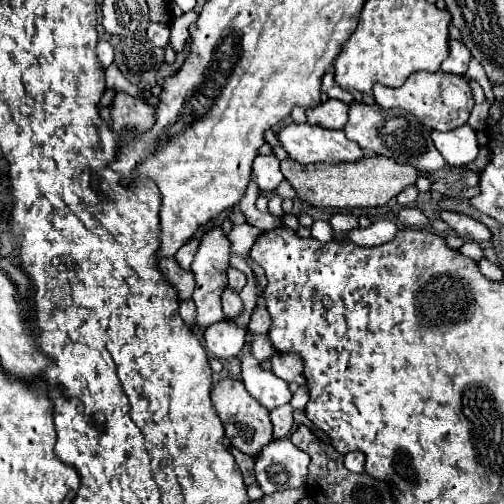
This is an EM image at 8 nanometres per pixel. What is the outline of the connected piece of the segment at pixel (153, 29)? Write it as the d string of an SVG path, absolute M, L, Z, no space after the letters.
M149 23L147 27L147 39L153 41L157 47L165 47L169 41L169 27L163 27L161 23Z

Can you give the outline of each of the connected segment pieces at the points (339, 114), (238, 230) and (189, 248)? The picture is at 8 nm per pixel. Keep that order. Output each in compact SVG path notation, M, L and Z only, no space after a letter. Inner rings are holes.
M329 99L319 107L307 111L307 123L319 125L325 129L343 129L347 123L347 105L339 99Z
M247 223L235 225L231 229L231 233L227 235L227 239L231 241L231 255L239 255L243 259L249 259L251 247L259 235L261 235L261 231L257 227L249 227Z
M191 239L189 243L185 243L185 245L177 251L175 261L177 261L183 269L189 269L189 267L191 267L191 263L193 263L193 259L195 259L197 249L199 249L199 239Z

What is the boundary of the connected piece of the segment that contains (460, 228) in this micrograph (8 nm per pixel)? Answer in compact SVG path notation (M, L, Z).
M441 211L441 219L459 235L465 239L473 239L477 243L489 241L491 239L491 231L477 219L463 215L463 213L453 213L453 211Z

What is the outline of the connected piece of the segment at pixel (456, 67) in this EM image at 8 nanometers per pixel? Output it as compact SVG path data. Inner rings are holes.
M449 39L449 57L447 61L441 63L441 71L465 75L469 59L471 59L471 51L467 49L467 45L463 45L463 41L459 39Z

